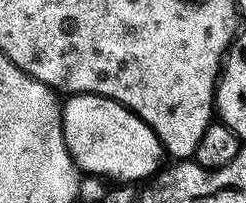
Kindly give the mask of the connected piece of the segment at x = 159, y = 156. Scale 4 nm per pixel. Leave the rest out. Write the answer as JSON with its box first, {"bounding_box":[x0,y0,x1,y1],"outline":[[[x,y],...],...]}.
{"bounding_box":[60,92,165,186],"outline":[[[78,92],[63,101],[60,117],[68,152],[81,173],[105,176],[108,180],[114,180],[110,182],[132,186],[136,184],[135,180],[155,177],[165,163],[164,144],[155,130],[116,100]]]}

